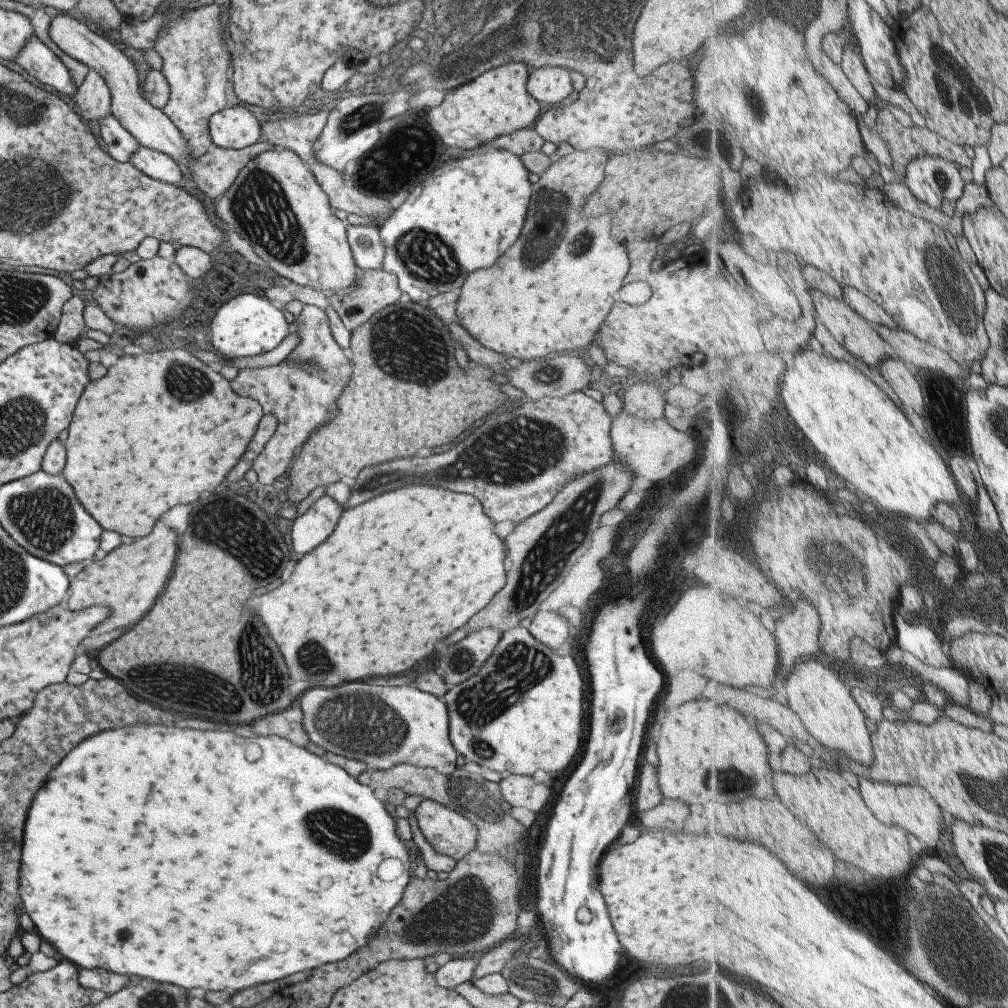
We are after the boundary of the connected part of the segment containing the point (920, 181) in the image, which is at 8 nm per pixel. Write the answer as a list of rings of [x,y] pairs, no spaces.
[[[938,155],[922,156],[906,166],[904,181],[912,194],[941,210],[944,200],[956,204],[966,194],[968,183],[961,169],[960,165]]]

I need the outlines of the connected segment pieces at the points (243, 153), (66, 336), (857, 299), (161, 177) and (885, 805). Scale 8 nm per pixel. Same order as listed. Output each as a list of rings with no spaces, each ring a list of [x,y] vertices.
[[[257,142],[243,149],[225,149],[214,145],[192,166],[188,166],[196,189],[202,196],[218,199],[234,184],[246,163],[272,146],[269,142]]]
[[[78,294],[66,301],[62,308],[61,320],[53,334],[54,340],[60,344],[71,344],[72,346],[76,344],[86,326],[84,324],[84,308],[86,308],[86,304]]]
[[[845,286],[845,301],[862,316],[866,317],[871,323],[875,323],[876,326],[888,326],[890,328],[898,329],[898,322],[892,318],[892,315],[884,308],[880,306],[878,302],[871,299],[867,294],[859,291],[857,288]]]
[[[138,142],[138,150],[132,154],[128,163],[132,164],[134,168],[138,168],[148,178],[153,178],[161,183],[183,185],[184,174],[175,160],[164,152],[142,146],[140,142]]]
[[[863,778],[860,780],[860,789],[864,800],[870,804],[870,808],[874,808],[876,816],[884,824],[903,826],[932,848],[936,848],[940,840],[943,840],[944,828],[952,820],[949,817],[944,818],[944,810],[940,808],[938,801],[926,788],[916,785],[874,782],[874,780]]]

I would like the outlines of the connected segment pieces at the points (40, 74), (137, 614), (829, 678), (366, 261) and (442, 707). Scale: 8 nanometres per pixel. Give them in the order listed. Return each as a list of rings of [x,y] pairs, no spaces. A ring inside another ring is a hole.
[[[36,35],[28,38],[26,46],[20,50],[14,62],[42,84],[56,88],[58,94],[75,98],[78,88],[74,86],[72,74],[68,72],[60,58]]]
[[[158,520],[148,536],[134,539],[130,544],[122,543],[102,560],[94,559],[71,580],[65,601],[68,610],[108,606],[112,614],[102,624],[98,624],[92,634],[104,634],[136,624],[154,606],[156,598],[166,588],[176,562],[179,542],[180,536],[166,530],[164,524]]]
[[[818,656],[818,660],[814,660],[814,658],[802,660],[800,664],[796,665],[796,670],[796,673],[792,673],[785,680],[782,700],[796,712],[797,716],[802,716],[802,720],[806,722],[806,730],[814,736],[814,740],[820,740],[828,750],[832,750],[840,756],[848,756],[860,764],[872,766],[876,762],[876,753],[874,744],[872,744],[872,732],[868,728],[867,714],[864,714],[860,704],[856,702],[848,684],[840,678],[840,674],[836,674],[836,670],[832,670],[832,666],[826,666],[826,662],[820,662],[820,656]]]
[[[346,222],[346,238],[356,266],[360,270],[380,270],[384,266],[386,246],[382,244],[380,227],[353,225]]]
[[[358,680],[332,688],[308,690],[302,700],[303,724],[306,736],[317,746],[350,760],[362,761],[367,768],[388,770],[397,764],[411,764],[418,768],[433,768],[450,776],[456,769],[458,752],[449,736],[449,714],[446,702],[433,694],[410,684],[398,684],[398,680]]]

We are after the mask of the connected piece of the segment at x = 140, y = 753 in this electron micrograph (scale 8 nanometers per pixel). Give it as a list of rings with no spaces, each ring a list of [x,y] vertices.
[[[128,726],[128,728],[110,728],[86,740],[82,740],[78,746],[70,750],[60,764],[46,776],[46,782],[40,786],[40,790],[36,792],[30,810],[28,810],[27,822],[24,822],[24,836],[22,836],[22,856],[20,864],[20,900],[23,902],[23,908],[34,924],[35,932],[43,938],[44,942],[52,944],[54,950],[58,950],[58,954],[63,959],[72,962],[77,967],[85,969],[103,968],[107,971],[118,972],[118,974],[128,976],[135,979],[150,979],[159,983],[173,984],[184,988],[188,992],[203,993],[205,991],[227,991],[233,993],[241,991],[252,986],[266,984],[286,978],[294,972],[306,972],[314,970],[328,963],[336,963],[344,960],[346,956],[354,954],[358,948],[366,946],[374,934],[378,932],[378,928],[384,924],[384,920],[388,918],[388,914],[400,900],[402,894],[408,886],[408,880],[413,874],[413,863],[415,856],[410,854],[410,850],[406,841],[402,842],[402,838],[398,836],[398,826],[396,820],[388,810],[386,804],[380,798],[374,796],[374,790],[370,786],[360,784],[360,781],[346,773],[340,766],[328,764],[324,758],[298,748],[296,744],[292,744],[290,740],[278,738],[278,736],[254,736],[254,738],[242,738],[234,732],[222,732],[222,730],[192,730],[192,728],[176,728],[176,726]]]

